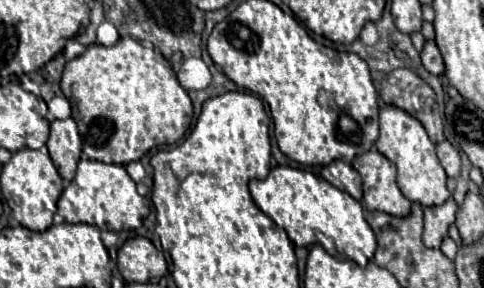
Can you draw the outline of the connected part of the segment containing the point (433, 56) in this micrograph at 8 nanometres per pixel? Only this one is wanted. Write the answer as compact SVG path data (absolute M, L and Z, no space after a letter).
M426 41L424 43L424 49L422 49L420 57L422 57L424 67L432 75L442 75L444 73L444 61L442 61L442 55L440 55L440 51L438 51L438 47L436 47L434 41Z

